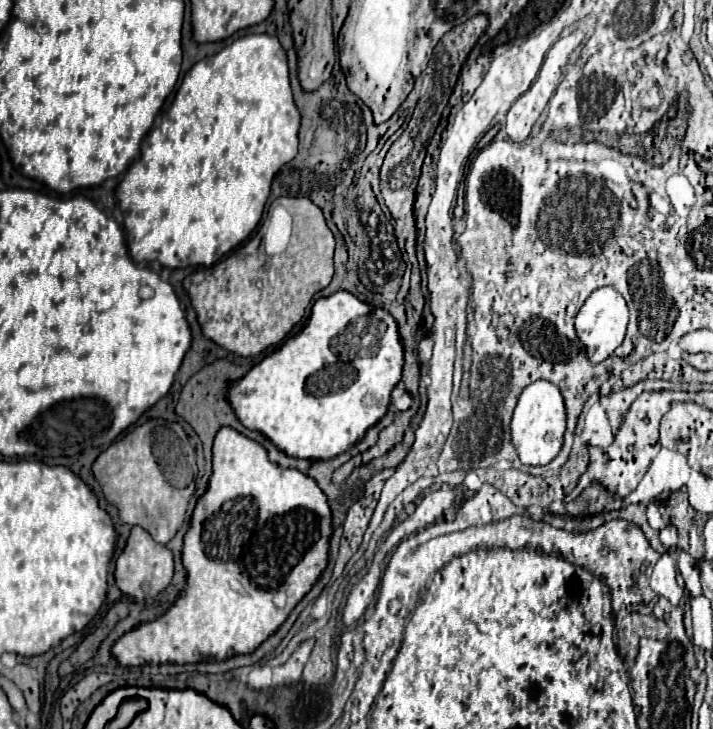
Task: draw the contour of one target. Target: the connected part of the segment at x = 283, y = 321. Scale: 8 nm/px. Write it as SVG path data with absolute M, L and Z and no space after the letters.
M281 198L277 204L283 204L293 214L293 238L289 248L281 256L267 256L263 250L253 250L253 244L245 244L235 250L231 256L223 258L210 268L197 270L183 281L183 286L193 302L197 320L207 338L223 346L225 350L237 356L257 356L269 346L277 346L283 338L301 322L305 308L311 298L329 286L333 280L333 250L335 238L325 222L325 216L317 204L309 198Z

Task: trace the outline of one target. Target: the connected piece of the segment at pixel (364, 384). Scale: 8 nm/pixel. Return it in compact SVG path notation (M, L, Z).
M339 290L329 298L319 298L305 328L279 350L265 356L239 382L231 384L227 398L245 428L263 432L285 454L307 460L329 460L353 448L387 414L391 392L401 380L403 364L403 344L395 318L387 310L369 306L351 292Z

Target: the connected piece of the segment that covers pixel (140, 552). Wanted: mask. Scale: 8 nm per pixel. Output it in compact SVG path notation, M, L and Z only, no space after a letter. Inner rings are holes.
M133 526L131 536L127 540L125 550L121 552L121 556L117 558L115 564L115 582L119 586L119 590L135 600L143 600L143 598L155 598L157 594L161 594L173 578L173 554L167 546L157 544L149 532L145 532L141 526Z

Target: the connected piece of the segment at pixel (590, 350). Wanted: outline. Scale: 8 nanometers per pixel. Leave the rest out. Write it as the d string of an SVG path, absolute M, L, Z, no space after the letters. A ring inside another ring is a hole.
M603 286L591 292L591 296L585 300L575 318L577 336L587 346L587 356L595 364L607 360L623 344L627 324L629 324L629 306L613 286Z

